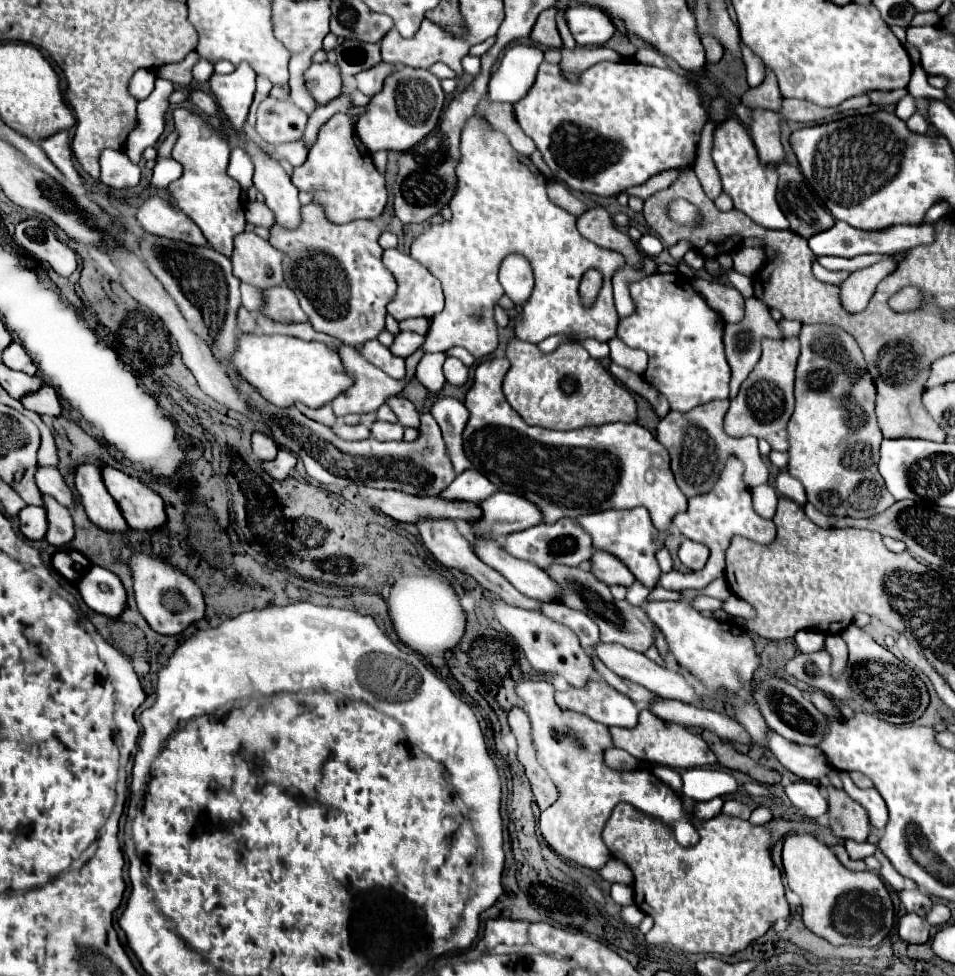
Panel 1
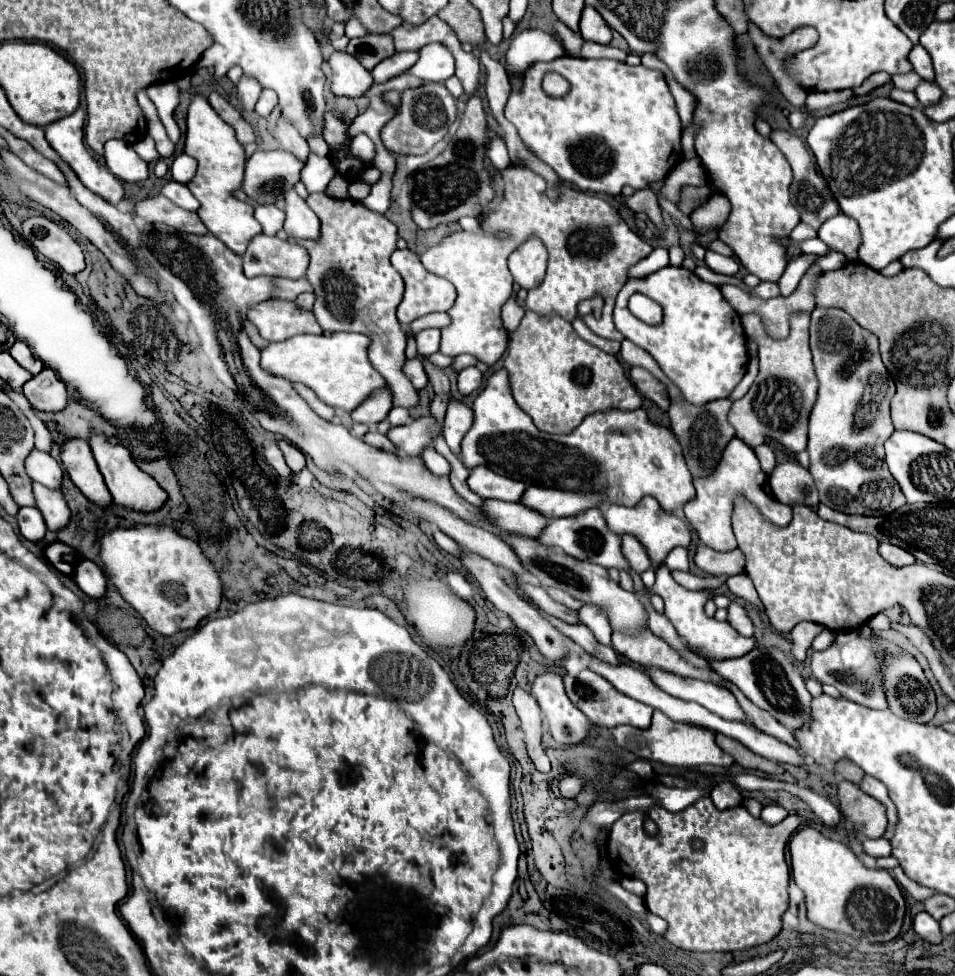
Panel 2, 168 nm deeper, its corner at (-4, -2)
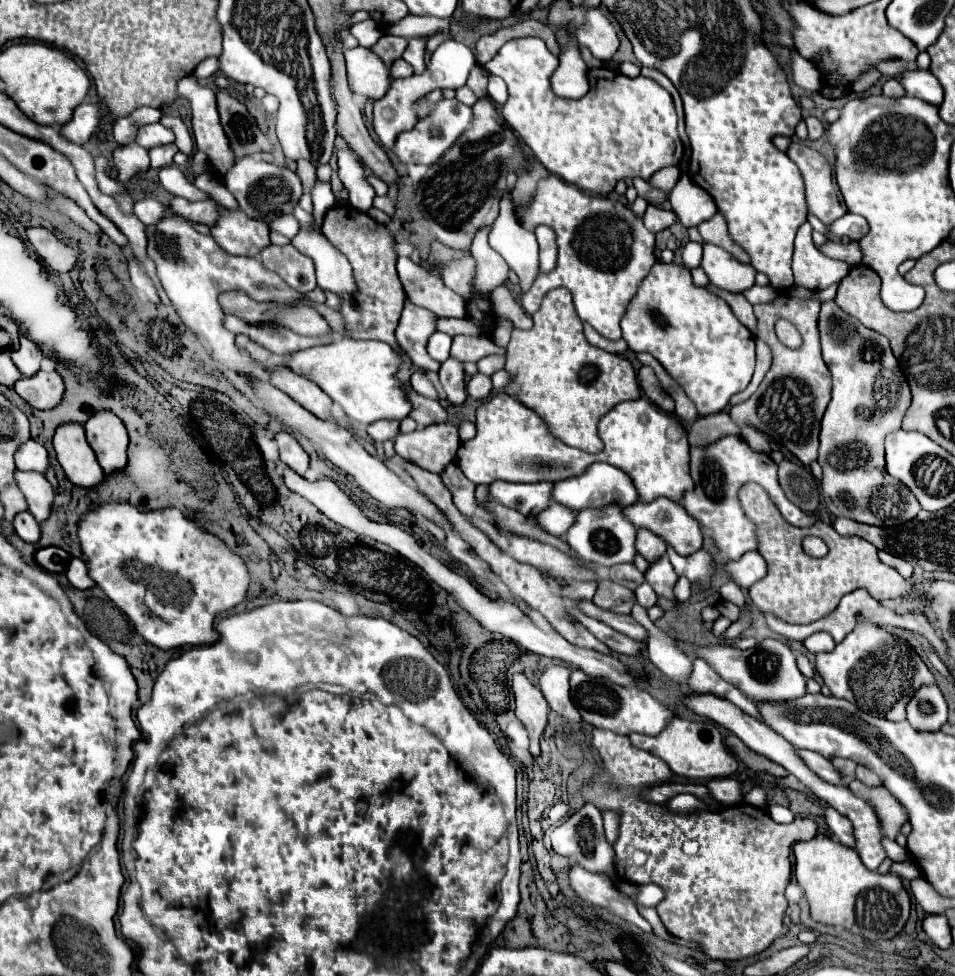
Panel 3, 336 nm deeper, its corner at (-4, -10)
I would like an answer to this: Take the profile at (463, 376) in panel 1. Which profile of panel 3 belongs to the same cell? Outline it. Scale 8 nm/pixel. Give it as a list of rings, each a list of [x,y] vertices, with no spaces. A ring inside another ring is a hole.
[[[475,374],[469,384],[467,384],[467,394],[473,398],[473,400],[485,400],[489,398],[493,390],[493,384],[491,384],[491,378],[489,376],[483,376],[483,374]]]

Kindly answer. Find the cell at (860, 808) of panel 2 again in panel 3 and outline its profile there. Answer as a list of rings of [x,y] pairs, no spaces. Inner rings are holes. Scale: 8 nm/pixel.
[[[853,780],[849,788],[855,796],[861,796],[875,806],[883,824],[883,834],[887,838],[897,838],[901,826],[907,822],[907,810],[903,808],[903,804],[899,804],[899,800],[895,800],[895,796],[891,796],[891,792],[887,792],[887,788],[883,786],[867,788],[867,784],[863,784],[861,780]]]

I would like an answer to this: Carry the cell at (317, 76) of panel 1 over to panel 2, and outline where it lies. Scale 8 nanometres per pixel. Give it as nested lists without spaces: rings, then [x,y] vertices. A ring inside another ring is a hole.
[[[333,52],[327,58],[327,64],[331,68],[329,88],[335,96],[359,98],[373,84],[371,72],[367,72],[359,64],[359,60],[355,60],[355,56],[349,56],[347,52]]]

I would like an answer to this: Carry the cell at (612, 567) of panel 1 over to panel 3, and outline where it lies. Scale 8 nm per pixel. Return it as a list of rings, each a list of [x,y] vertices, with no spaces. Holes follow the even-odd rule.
[[[641,528],[641,530],[637,532],[637,542],[635,542],[635,546],[637,546],[637,552],[647,558],[647,562],[657,560],[657,558],[663,556],[665,550],[667,550],[667,544],[663,542],[663,538],[661,538],[661,536],[655,536],[655,534],[653,534],[651,530],[647,530],[647,528]]]

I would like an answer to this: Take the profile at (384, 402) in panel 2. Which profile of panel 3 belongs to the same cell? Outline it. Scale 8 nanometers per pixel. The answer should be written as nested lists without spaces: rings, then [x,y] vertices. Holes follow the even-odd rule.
[[[379,420],[379,422],[371,424],[371,426],[367,426],[367,434],[375,442],[395,440],[395,436],[399,434],[399,422],[395,422],[395,420]]]

